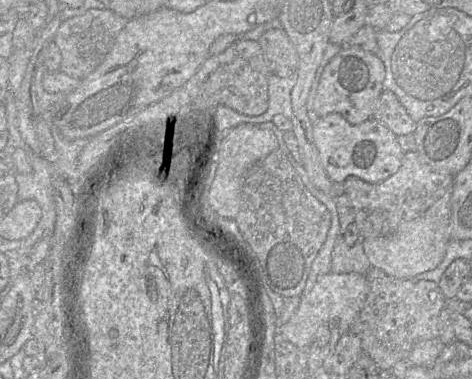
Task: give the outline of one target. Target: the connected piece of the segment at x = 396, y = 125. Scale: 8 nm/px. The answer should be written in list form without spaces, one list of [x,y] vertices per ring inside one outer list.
[[[391,91],[382,92],[373,117],[388,127],[396,136],[413,133],[417,126]]]

